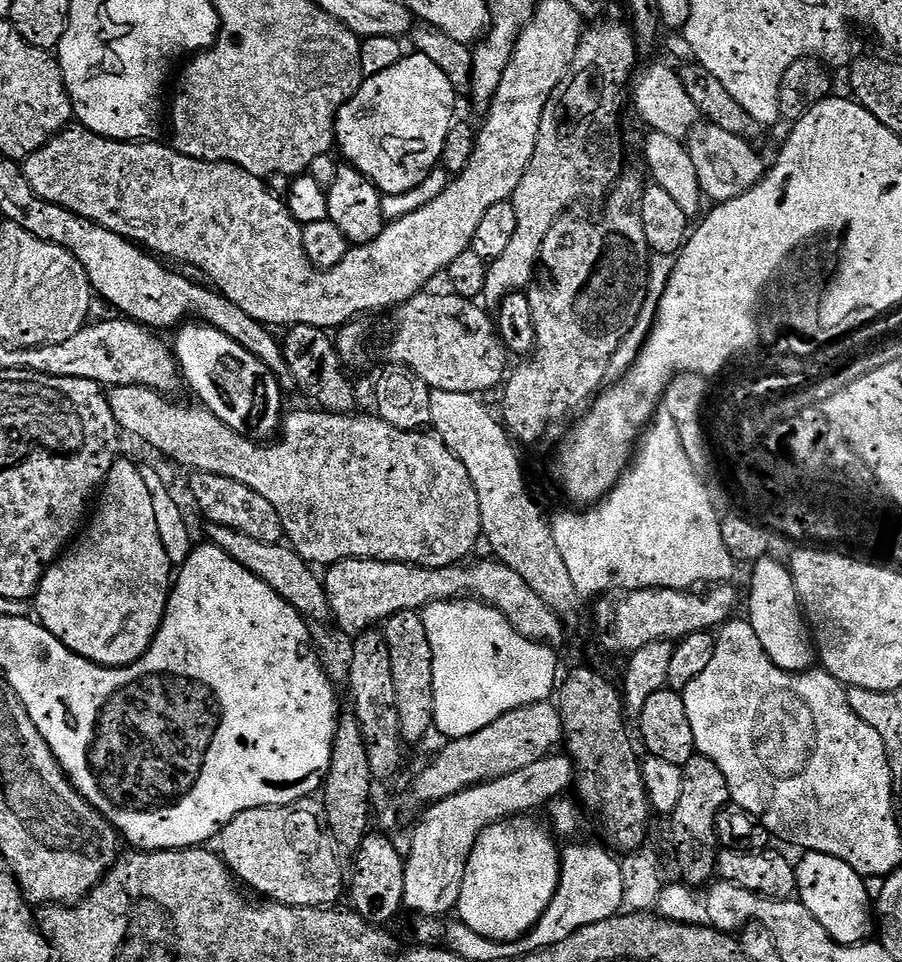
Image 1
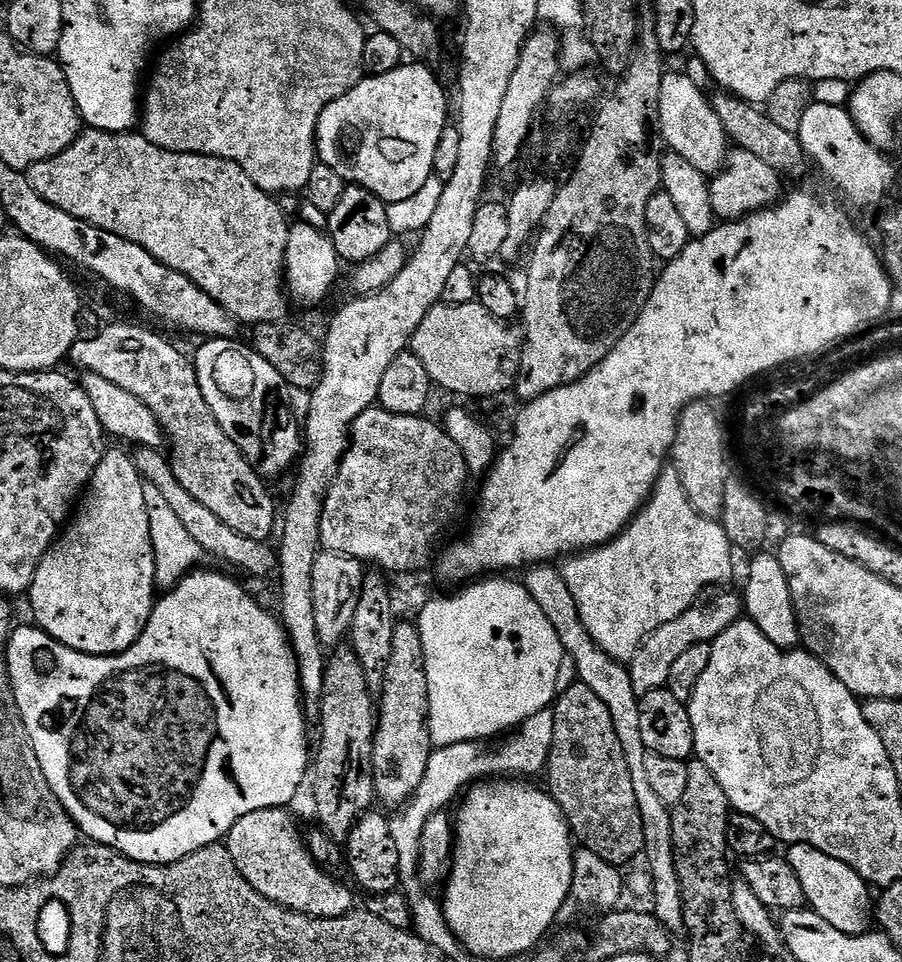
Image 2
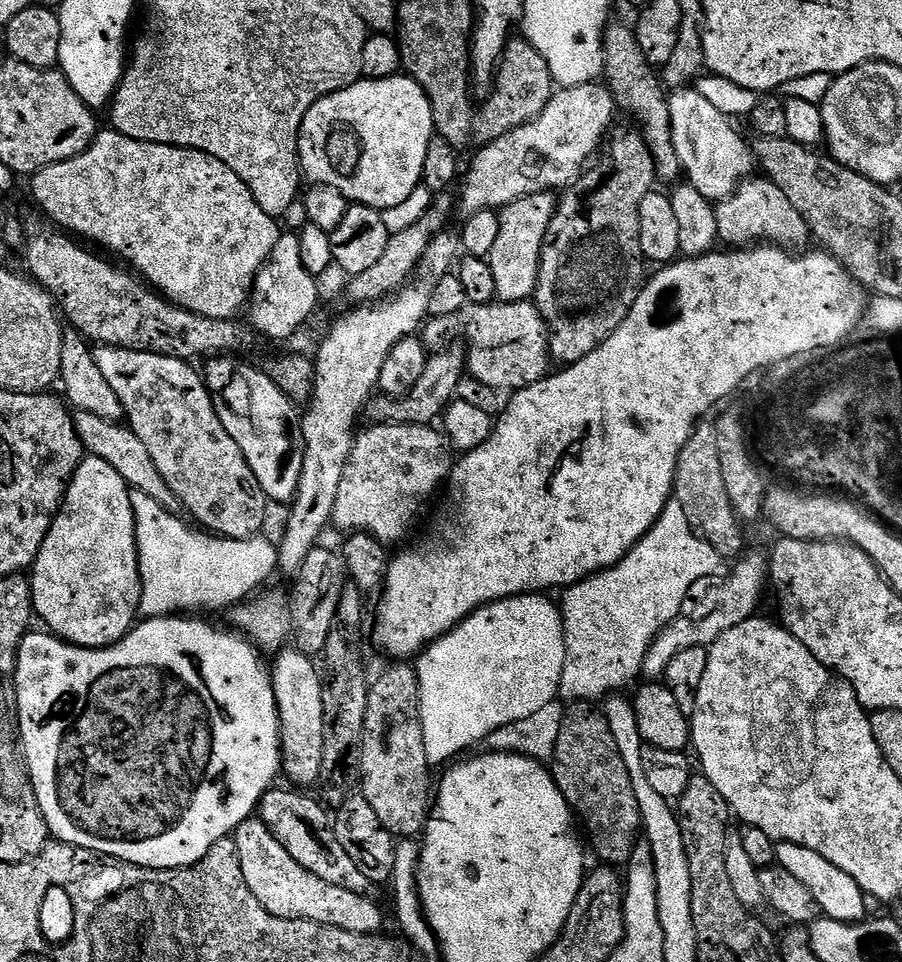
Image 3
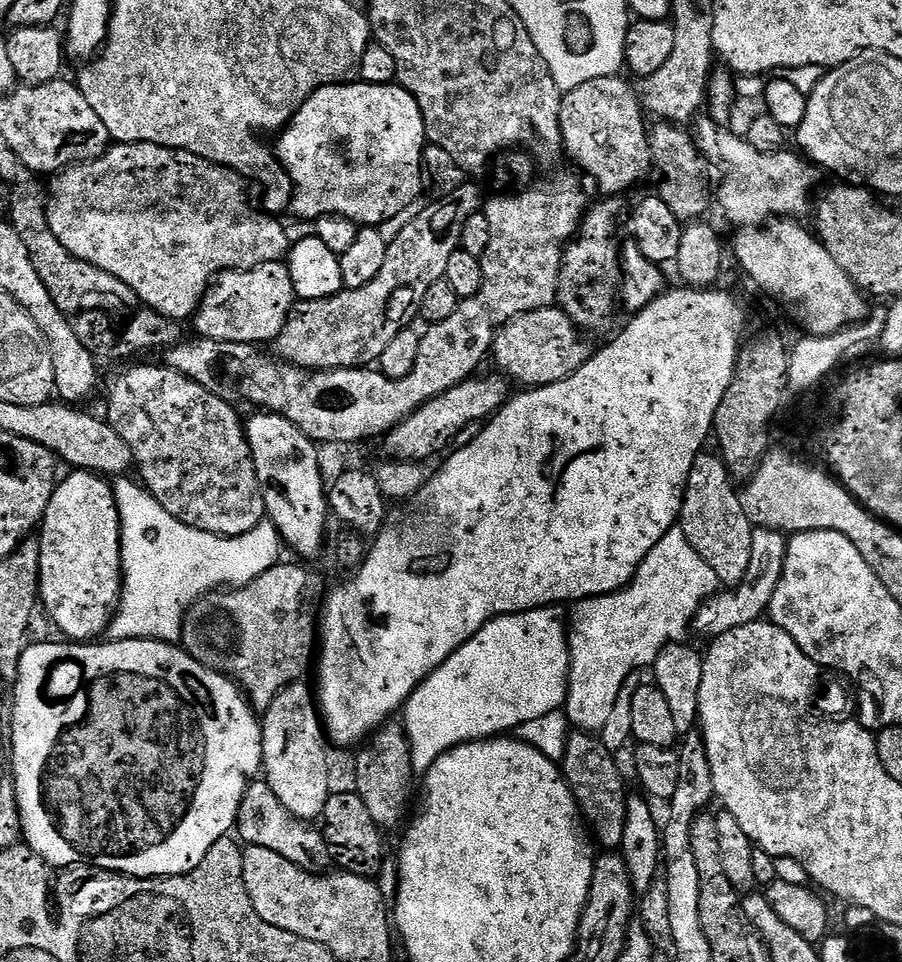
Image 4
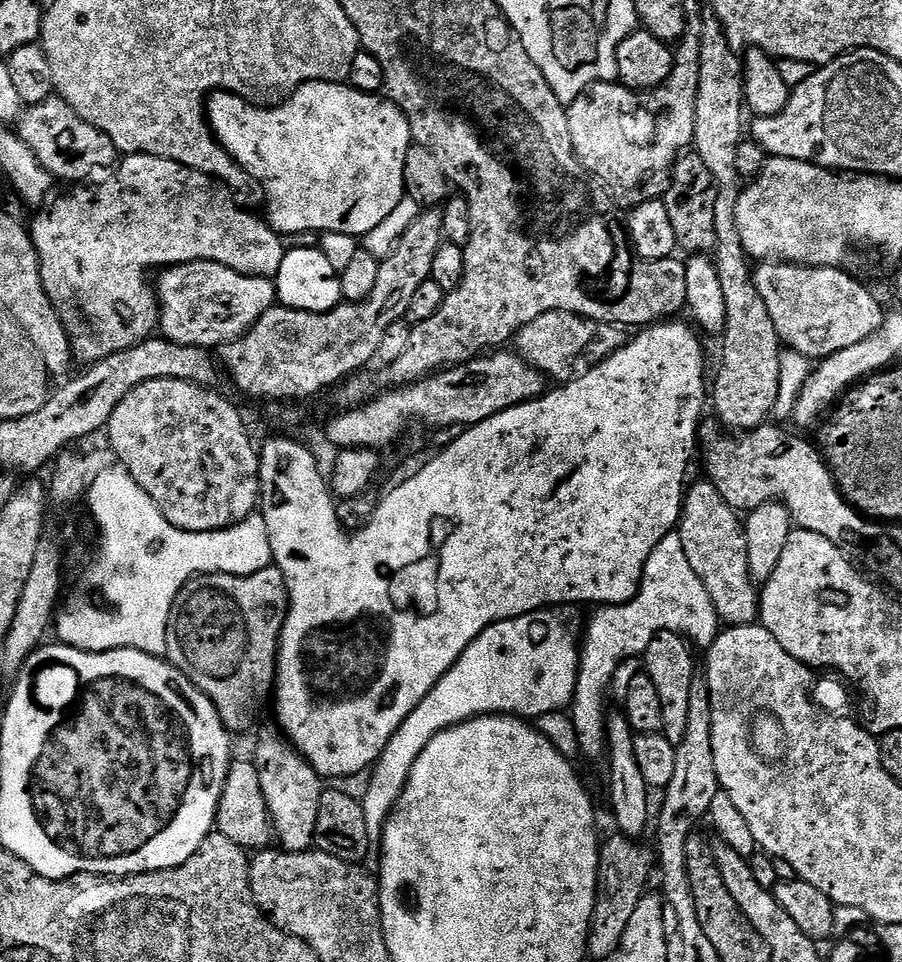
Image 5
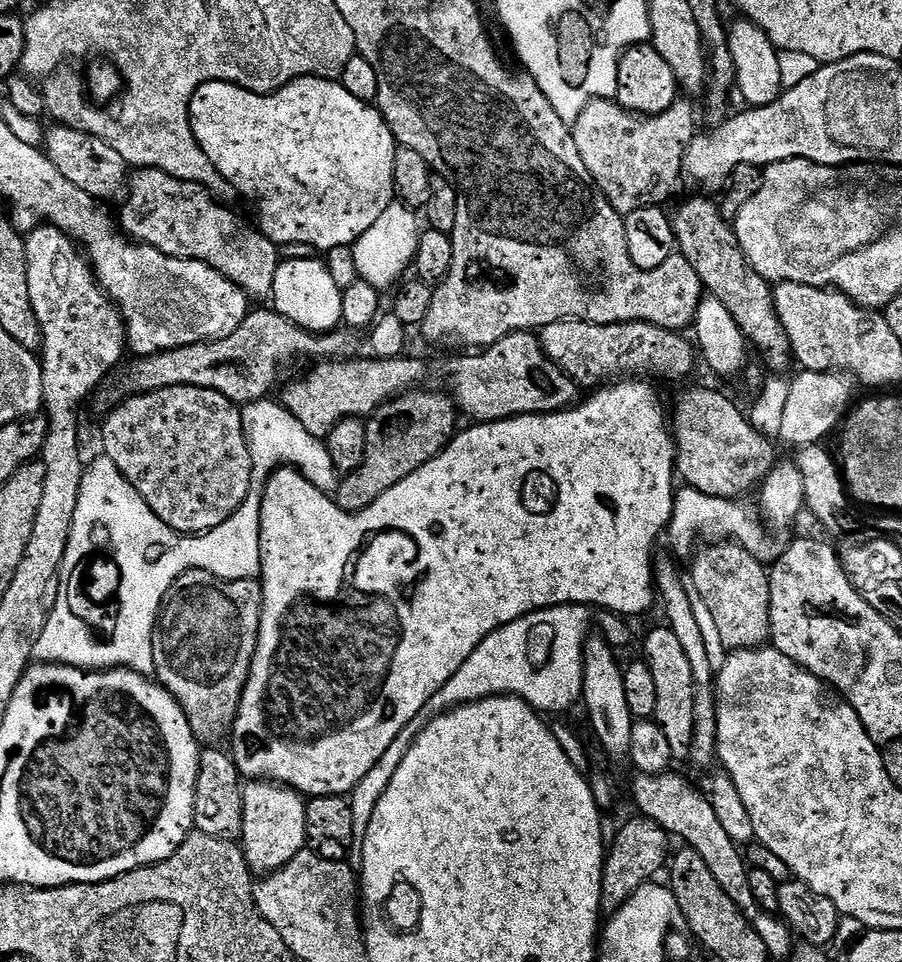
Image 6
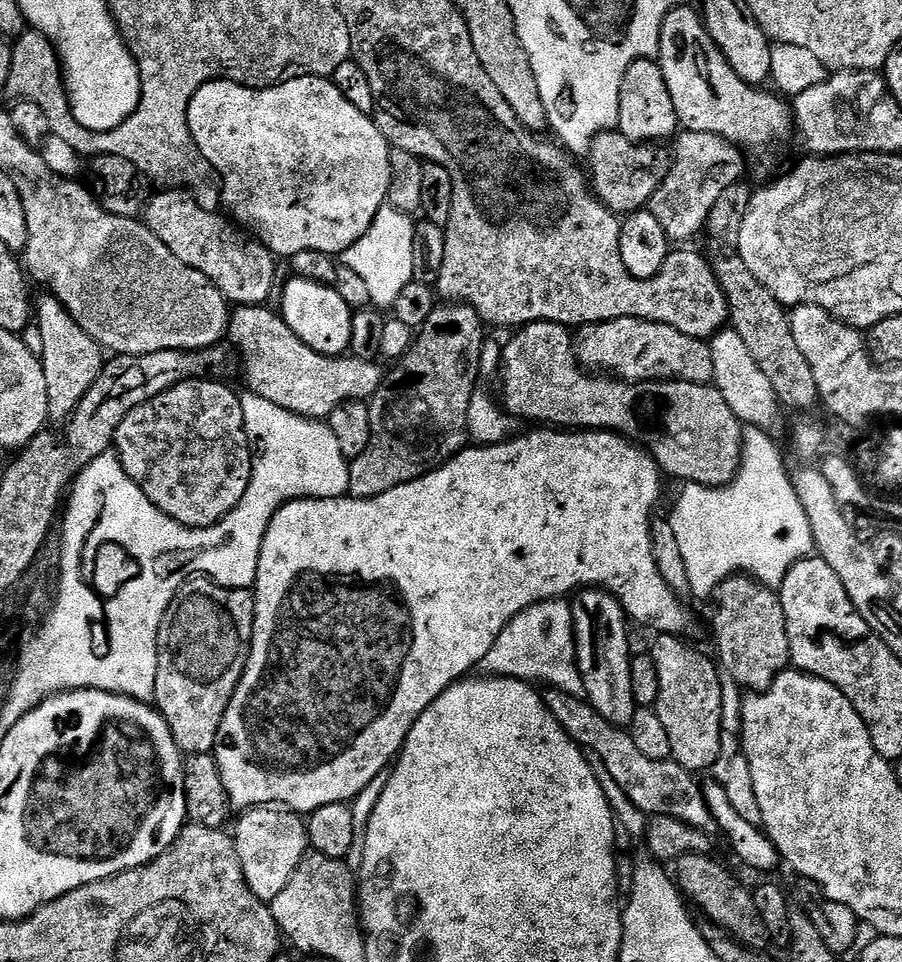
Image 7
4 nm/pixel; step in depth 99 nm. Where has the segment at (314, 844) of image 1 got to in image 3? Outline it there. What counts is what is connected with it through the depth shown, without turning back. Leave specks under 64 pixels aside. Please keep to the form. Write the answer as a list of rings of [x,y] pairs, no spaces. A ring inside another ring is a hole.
[[[259,818],[243,820],[236,828],[234,839],[240,851],[242,875],[246,877],[246,886],[278,918],[287,920],[309,920],[326,926],[334,926],[338,930],[350,930],[350,934],[374,936],[381,931],[384,916],[380,913],[380,904],[370,898],[362,898],[362,894],[350,894],[350,890],[342,890],[338,886],[330,886],[330,882],[322,882],[310,870],[306,870],[294,860],[270,834],[270,830]]]

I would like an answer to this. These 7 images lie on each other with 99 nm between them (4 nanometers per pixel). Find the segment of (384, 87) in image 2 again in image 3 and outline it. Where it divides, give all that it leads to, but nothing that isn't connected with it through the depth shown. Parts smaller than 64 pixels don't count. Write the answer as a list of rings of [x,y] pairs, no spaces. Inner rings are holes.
[[[397,74],[390,78],[382,78],[381,80],[362,78],[358,83],[346,86],[329,96],[324,96],[318,102],[314,102],[314,106],[310,106],[310,110],[302,122],[302,130],[300,131],[300,171],[303,179],[309,185],[315,186],[321,184],[322,186],[334,186],[353,205],[361,204],[364,207],[372,207],[379,210],[399,206],[402,202],[406,201],[406,198],[410,197],[410,194],[414,193],[416,187],[422,184],[424,167],[426,166],[426,152],[430,150],[430,142],[435,131],[432,103],[417,80],[412,79],[407,74]]]

